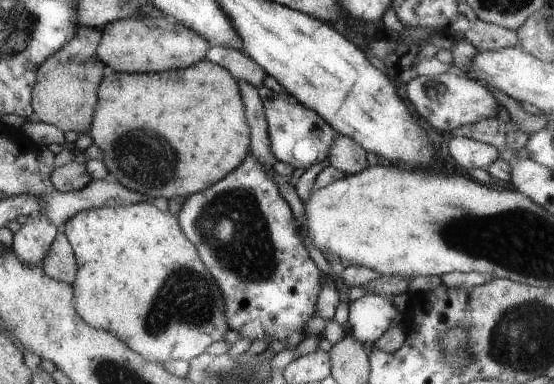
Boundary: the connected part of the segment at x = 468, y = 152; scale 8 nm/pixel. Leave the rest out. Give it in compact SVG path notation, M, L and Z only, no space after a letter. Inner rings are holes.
M451 138L447 149L456 163L467 170L473 168L486 170L491 162L501 157L495 146L469 138Z

